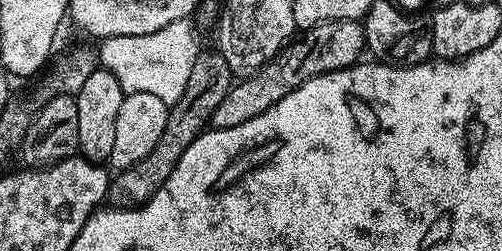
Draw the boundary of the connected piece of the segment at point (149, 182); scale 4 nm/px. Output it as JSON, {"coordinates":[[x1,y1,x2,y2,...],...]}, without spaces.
{"coordinates":[[218,49,200,50,193,61,193,70,189,73,189,82,185,84,185,93,181,93,176,103,170,104,165,129,161,132,157,145,153,145,151,152,142,161,137,161,137,165,129,165,129,169,118,172,110,180,106,202,113,207,140,207,142,203,147,203,153,193,157,193,157,189,165,185,169,173,173,173,177,161,181,161,181,153,185,153,185,149,193,145,198,135,208,130,213,109,221,105,232,82,231,70,222,53]]}

